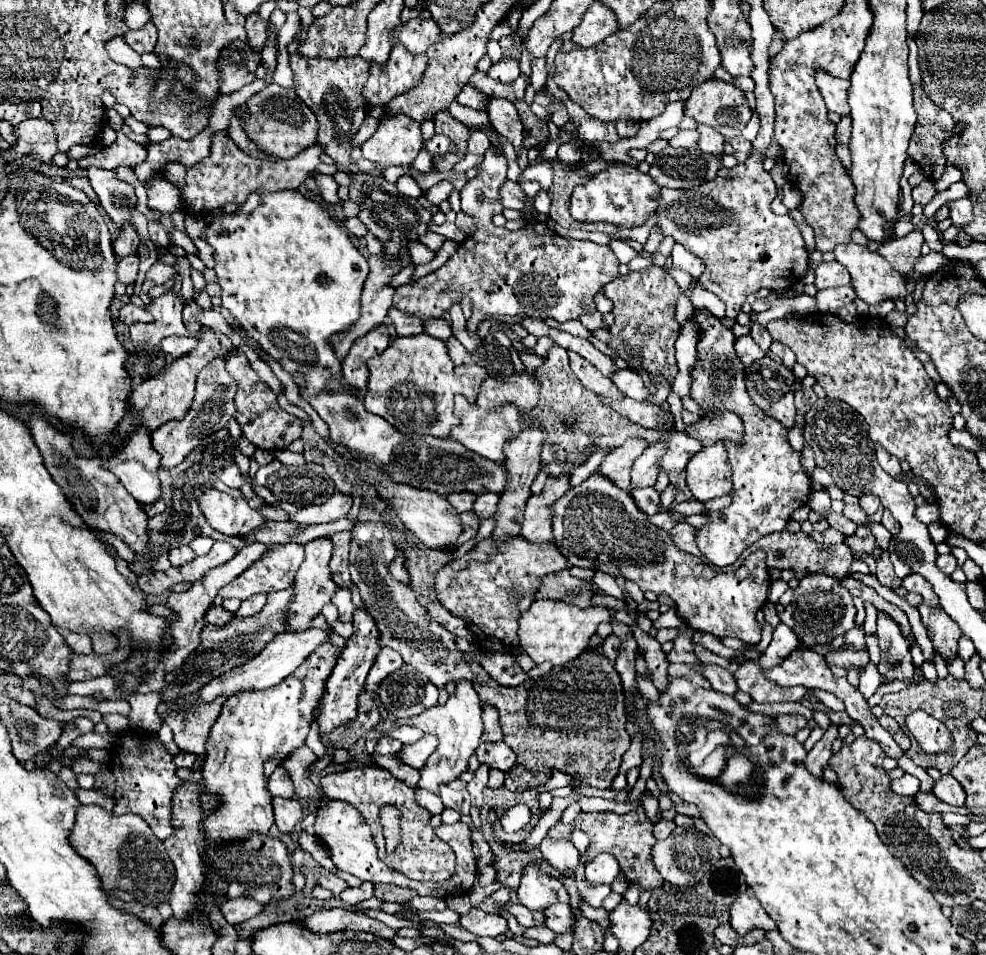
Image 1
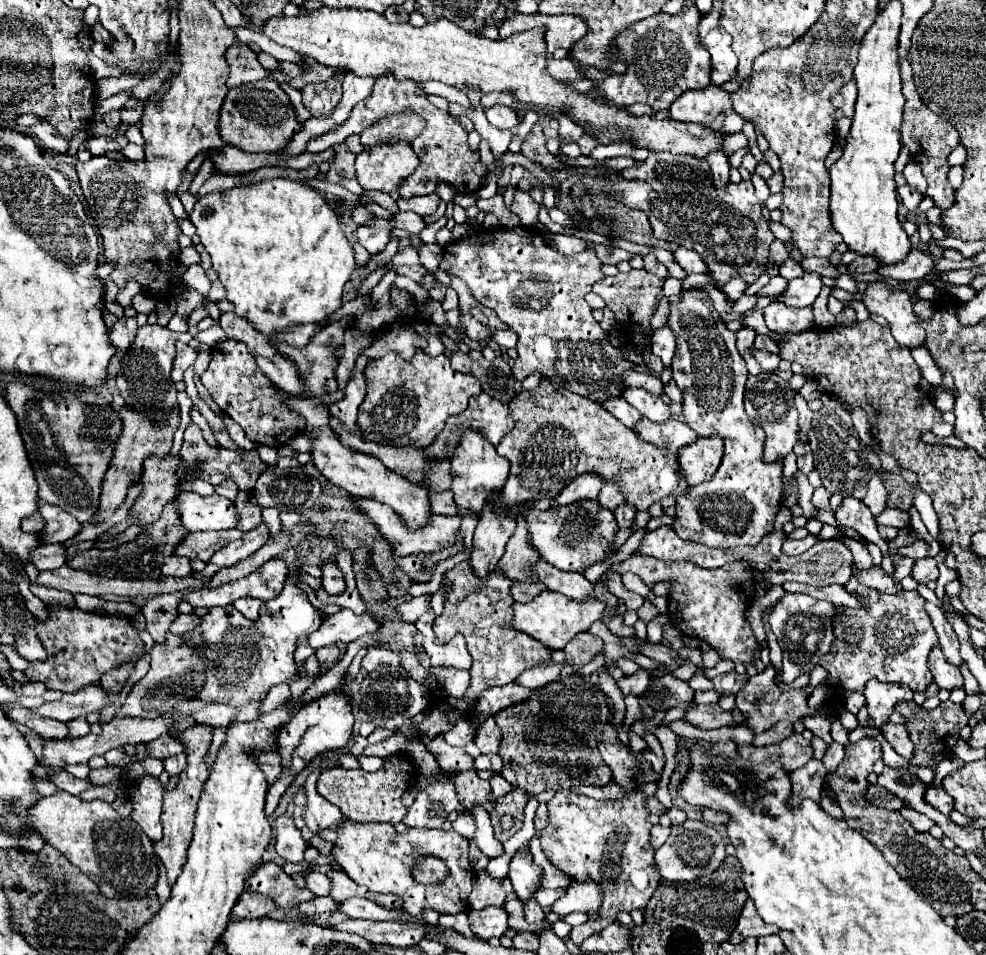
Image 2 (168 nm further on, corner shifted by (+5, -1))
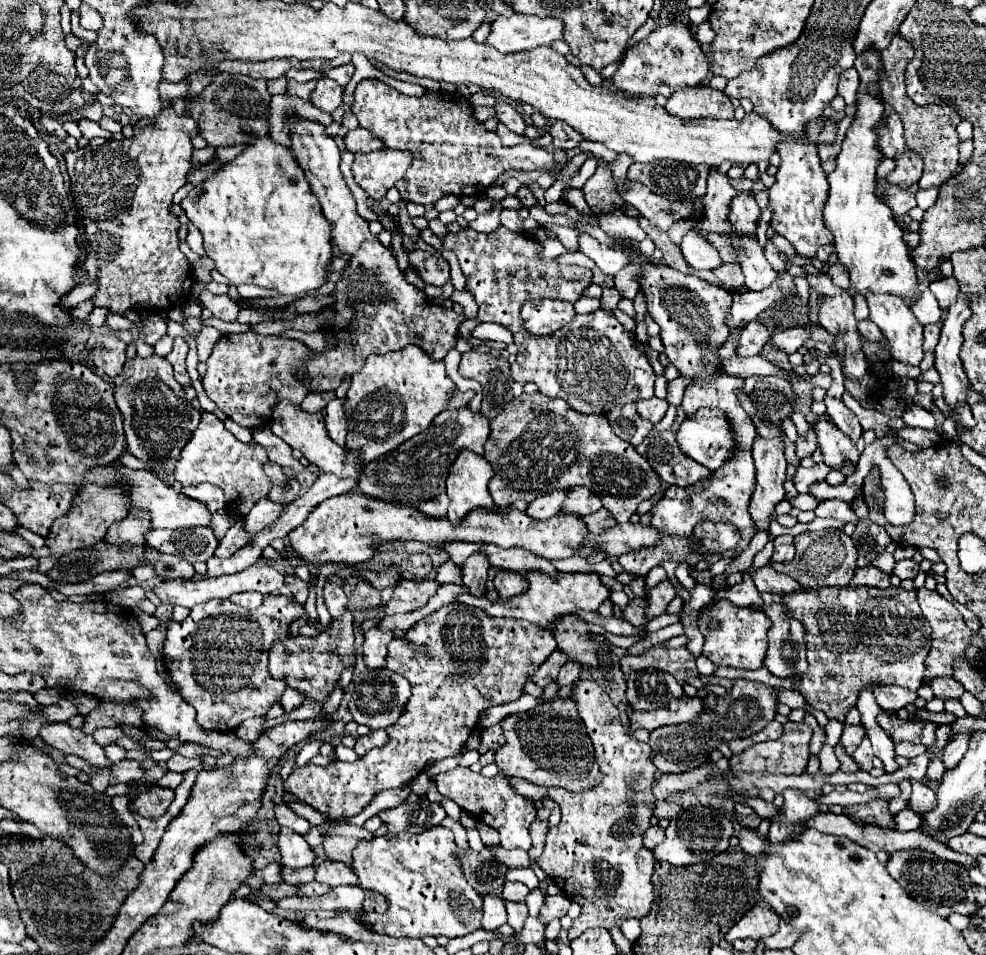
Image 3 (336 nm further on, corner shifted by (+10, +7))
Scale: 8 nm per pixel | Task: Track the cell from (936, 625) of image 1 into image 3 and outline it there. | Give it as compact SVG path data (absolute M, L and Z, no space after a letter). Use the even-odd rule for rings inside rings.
M946 676L946 678L932 678L932 690L934 690L934 696L946 700L946 698L960 698L962 692L964 692L964 686L960 682L956 682L954 678Z

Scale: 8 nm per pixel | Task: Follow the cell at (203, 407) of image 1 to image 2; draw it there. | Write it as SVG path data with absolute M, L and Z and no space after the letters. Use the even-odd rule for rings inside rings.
M163 456L163 458L147 458L143 470L143 492L129 508L129 516L139 526L151 526L159 520L165 504L175 496L175 466L179 464L179 456Z

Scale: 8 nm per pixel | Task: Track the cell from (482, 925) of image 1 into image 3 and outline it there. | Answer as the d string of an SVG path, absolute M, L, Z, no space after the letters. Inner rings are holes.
M484 896L484 904L482 904L482 930L492 932L498 926L506 924L506 906L504 900L498 896Z

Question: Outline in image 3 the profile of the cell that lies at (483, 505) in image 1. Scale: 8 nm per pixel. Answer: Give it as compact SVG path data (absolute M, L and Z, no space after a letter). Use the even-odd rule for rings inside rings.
M446 562L438 568L438 574L436 574L436 582L438 584L462 584L460 580L460 568L452 562Z

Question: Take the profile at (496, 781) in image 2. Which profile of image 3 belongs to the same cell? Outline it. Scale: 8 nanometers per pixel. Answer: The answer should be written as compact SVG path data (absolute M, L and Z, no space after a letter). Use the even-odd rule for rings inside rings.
M510 776L510 780L512 780L514 792L518 792L518 794L522 794L522 796L526 796L526 798L542 800L542 798L548 796L546 788L540 788L540 786L536 786L536 784L530 784L530 782L522 780L522 778L512 778L512 776Z

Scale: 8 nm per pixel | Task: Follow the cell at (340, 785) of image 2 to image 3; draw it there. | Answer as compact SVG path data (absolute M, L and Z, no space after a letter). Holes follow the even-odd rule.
M472 608L472 614L430 614L410 628L406 638L426 644L428 658L444 662L448 660L454 664L410 662L410 656L414 658L420 654L406 648L400 638L392 638L388 644L386 666L410 680L412 696L402 718L398 718L398 722L388 728L390 742L382 748L370 750L354 764L306 764L294 770L284 782L284 790L292 792L322 814L342 820L356 816L372 802L378 792L406 786L430 762L456 756L466 744L482 710L518 700L526 678L532 676L536 668L556 650L554 632L549 628L544 630L516 618L488 616L480 608ZM484 660L488 660L490 672L484 670L488 664L468 664ZM460 682L472 686L460 686Z

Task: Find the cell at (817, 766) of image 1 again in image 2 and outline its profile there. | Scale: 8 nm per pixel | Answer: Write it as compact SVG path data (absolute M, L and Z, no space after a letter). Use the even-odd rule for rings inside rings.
M811 760L791 774L791 806L799 806L803 798L813 798L821 804L821 784L825 778L825 766L821 760Z

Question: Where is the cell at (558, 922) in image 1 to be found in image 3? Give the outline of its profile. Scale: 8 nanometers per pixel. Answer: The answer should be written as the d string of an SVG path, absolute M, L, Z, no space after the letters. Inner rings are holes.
M506 882L504 884L504 900L524 902L528 894L530 894L530 888L524 882Z

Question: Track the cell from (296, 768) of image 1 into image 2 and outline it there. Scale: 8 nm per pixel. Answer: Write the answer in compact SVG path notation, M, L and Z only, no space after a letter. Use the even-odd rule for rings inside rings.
M321 770L311 773L305 782L306 806L303 818L313 834L321 830L337 830L345 822L341 810L337 810L335 804L327 802L317 794L316 782L320 773Z

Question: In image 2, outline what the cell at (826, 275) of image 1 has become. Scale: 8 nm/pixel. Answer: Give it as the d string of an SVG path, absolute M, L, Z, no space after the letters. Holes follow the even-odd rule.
M805 272L801 278L789 280L789 286L785 288L785 292L781 296L777 296L777 302L783 302L791 308L805 308L805 306L813 306L815 298L821 292L821 276L819 274L809 274Z

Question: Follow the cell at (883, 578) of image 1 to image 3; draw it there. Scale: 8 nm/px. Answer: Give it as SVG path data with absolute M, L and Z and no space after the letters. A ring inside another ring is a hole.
M876 566L858 568L854 572L854 578L850 580L850 586L870 586L870 588L890 588L890 576L882 572Z

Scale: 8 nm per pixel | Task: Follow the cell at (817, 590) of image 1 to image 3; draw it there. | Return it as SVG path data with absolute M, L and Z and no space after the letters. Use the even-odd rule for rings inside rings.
M774 602L764 608L764 614L772 620L768 630L768 654L764 666L770 674L786 678L802 674L808 668L806 660L806 628L782 602Z

